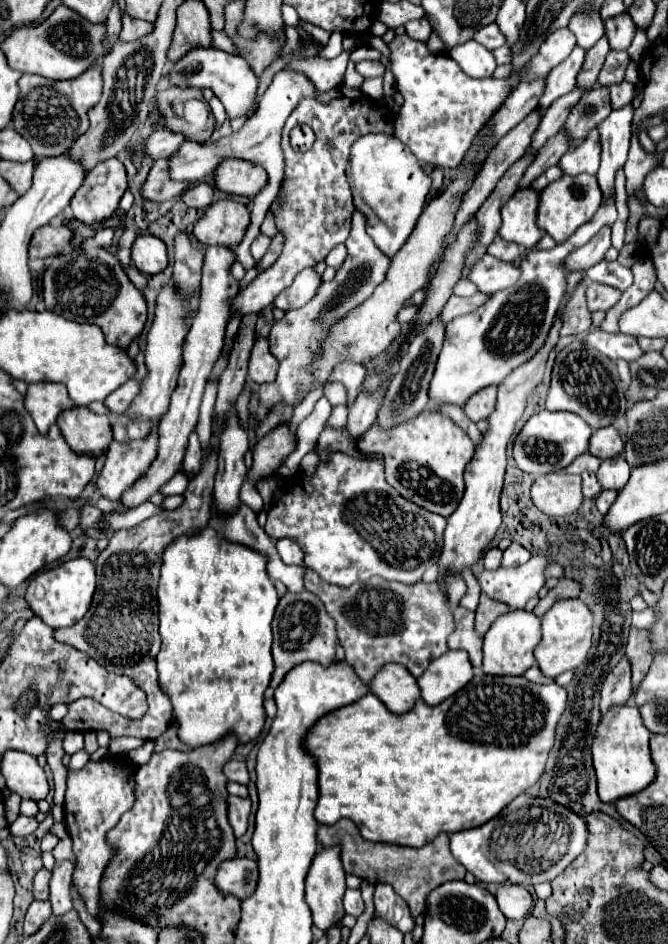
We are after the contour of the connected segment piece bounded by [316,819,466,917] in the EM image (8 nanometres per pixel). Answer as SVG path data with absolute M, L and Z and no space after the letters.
M340 819L334 825L318 825L318 843L320 847L340 845L340 859L346 873L352 873L360 879L374 883L388 883L394 891L408 903L412 917L418 917L426 909L426 897L434 887L440 887L446 881L464 879L466 869L452 857L448 847L448 833L436 835L434 841L426 843L420 849L388 845L388 843L368 843L360 837L358 827L350 819Z

